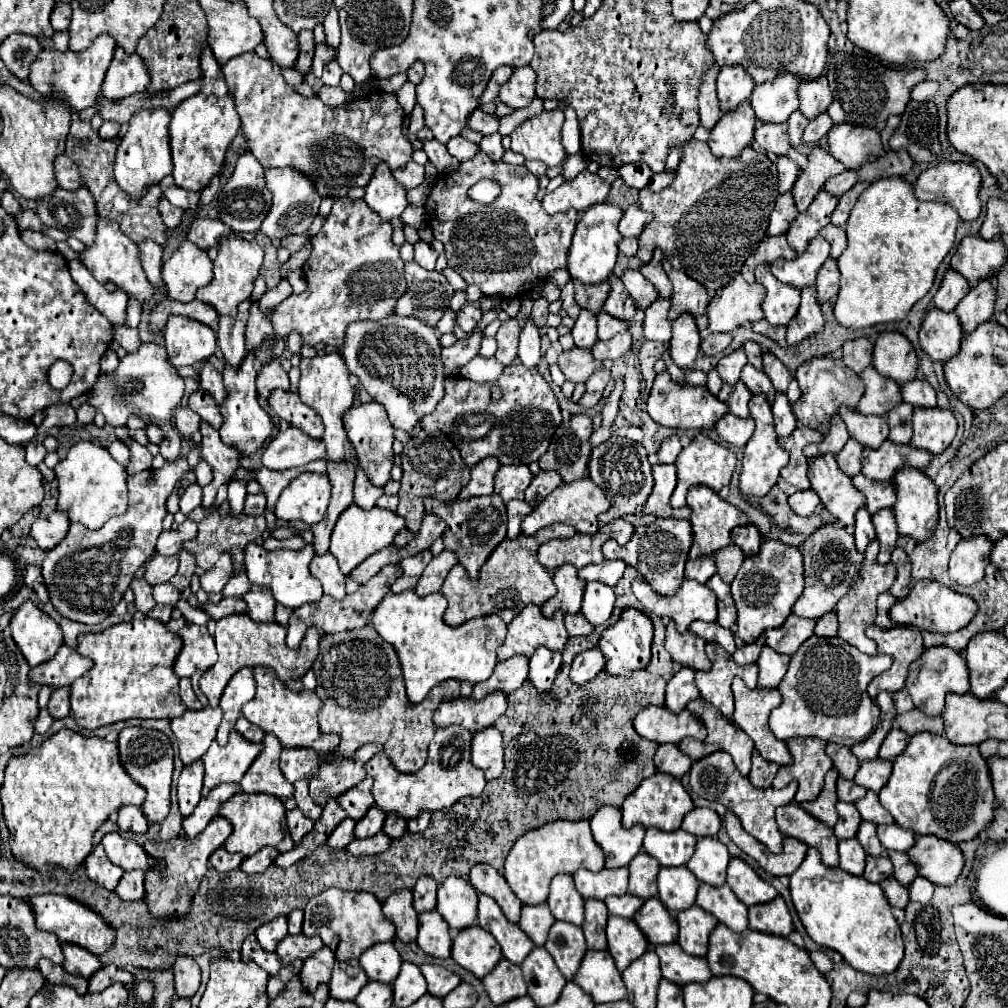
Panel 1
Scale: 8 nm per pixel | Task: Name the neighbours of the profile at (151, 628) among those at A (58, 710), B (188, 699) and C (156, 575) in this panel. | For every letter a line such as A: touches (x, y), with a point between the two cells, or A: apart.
A: touches (69, 700)
B: touches (180, 696)
C: apart

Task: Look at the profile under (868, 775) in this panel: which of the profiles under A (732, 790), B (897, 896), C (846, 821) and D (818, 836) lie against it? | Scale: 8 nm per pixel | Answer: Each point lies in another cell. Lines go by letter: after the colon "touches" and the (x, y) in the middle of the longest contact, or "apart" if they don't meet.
A: apart
B: apart
C: apart
D: apart

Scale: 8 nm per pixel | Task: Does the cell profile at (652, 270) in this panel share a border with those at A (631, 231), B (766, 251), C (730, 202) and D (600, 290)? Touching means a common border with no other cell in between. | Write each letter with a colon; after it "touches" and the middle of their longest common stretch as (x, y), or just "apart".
A: apart
B: apart
C: touches (653, 253)
D: apart

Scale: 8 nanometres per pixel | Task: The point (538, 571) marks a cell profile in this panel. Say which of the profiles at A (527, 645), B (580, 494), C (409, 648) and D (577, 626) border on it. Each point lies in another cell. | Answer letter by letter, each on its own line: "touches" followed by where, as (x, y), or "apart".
A: touches (522, 610)
B: touches (549, 525)
C: touches (468, 620)
D: apart

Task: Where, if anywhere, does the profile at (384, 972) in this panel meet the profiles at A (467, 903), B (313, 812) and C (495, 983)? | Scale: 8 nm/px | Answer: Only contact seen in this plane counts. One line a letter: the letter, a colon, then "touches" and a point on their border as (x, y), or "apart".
A: apart
B: apart
C: apart

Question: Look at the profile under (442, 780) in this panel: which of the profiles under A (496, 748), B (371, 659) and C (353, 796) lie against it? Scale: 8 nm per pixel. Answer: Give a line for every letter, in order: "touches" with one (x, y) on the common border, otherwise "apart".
A: touches (472, 762)
B: touches (420, 768)
C: touches (371, 787)

